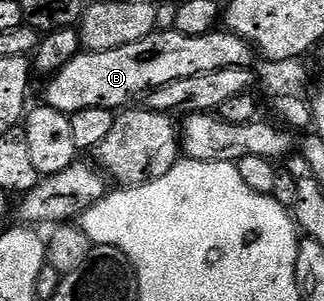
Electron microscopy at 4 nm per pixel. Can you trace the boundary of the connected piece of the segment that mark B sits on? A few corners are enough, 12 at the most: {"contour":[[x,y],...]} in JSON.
{"contour":[[158,30],[131,46],[82,50],[48,77],[66,114],[121,110],[167,82],[252,69],[228,30]]}

